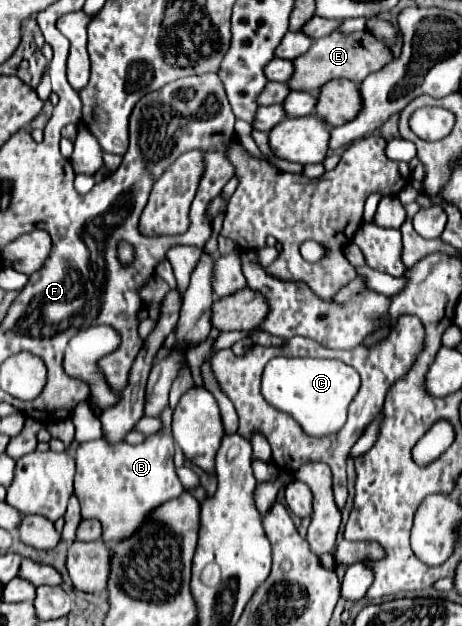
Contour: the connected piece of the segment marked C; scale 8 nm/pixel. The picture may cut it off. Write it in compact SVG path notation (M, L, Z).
M277 356L265 366L261 390L271 406L291 414L309 436L327 436L345 424L347 406L359 390L359 374L339 360Z

